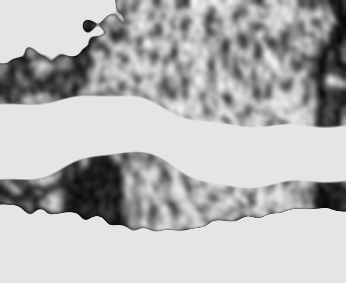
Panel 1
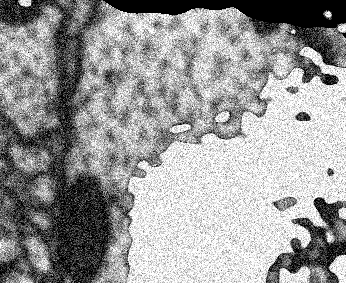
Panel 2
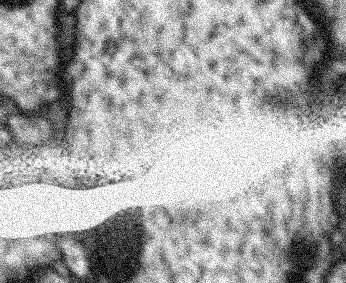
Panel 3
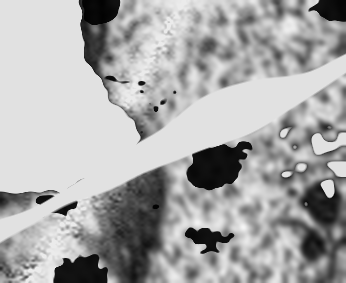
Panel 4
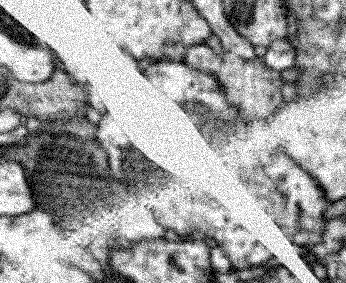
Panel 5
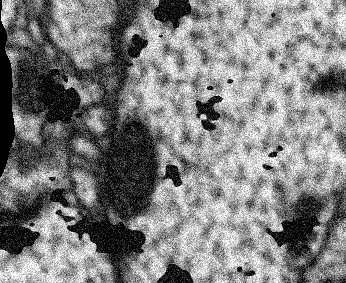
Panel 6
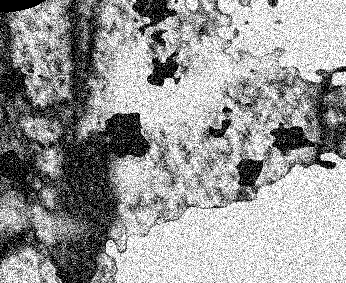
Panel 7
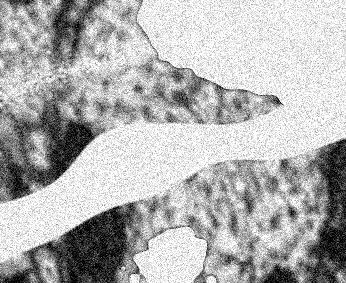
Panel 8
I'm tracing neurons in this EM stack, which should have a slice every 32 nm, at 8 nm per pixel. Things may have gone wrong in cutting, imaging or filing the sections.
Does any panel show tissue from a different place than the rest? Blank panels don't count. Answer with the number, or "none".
5

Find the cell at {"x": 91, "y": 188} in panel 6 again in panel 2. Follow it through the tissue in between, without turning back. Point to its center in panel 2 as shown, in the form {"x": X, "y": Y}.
{"x": 37, "y": 249}

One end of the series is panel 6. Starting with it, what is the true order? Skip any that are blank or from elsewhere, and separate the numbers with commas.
6, 3, 2, 8, 4, 7, 1

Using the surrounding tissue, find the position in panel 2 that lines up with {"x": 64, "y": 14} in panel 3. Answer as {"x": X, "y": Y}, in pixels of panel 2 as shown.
{"x": 67, "y": 37}

